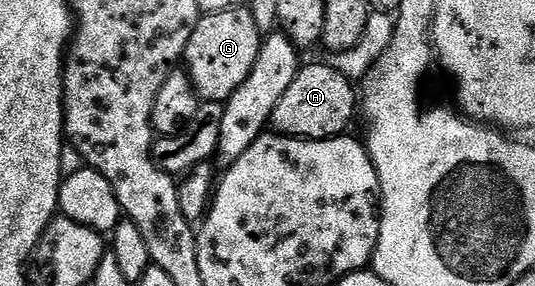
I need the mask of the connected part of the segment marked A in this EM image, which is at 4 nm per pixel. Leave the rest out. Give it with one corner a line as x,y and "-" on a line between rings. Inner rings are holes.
317,62
298,69
291,88
287,88
279,104
275,104
271,126
286,138
306,138
308,142
340,138
348,131
345,129
352,124
353,113
356,115
358,110
359,94
354,83
333,65

